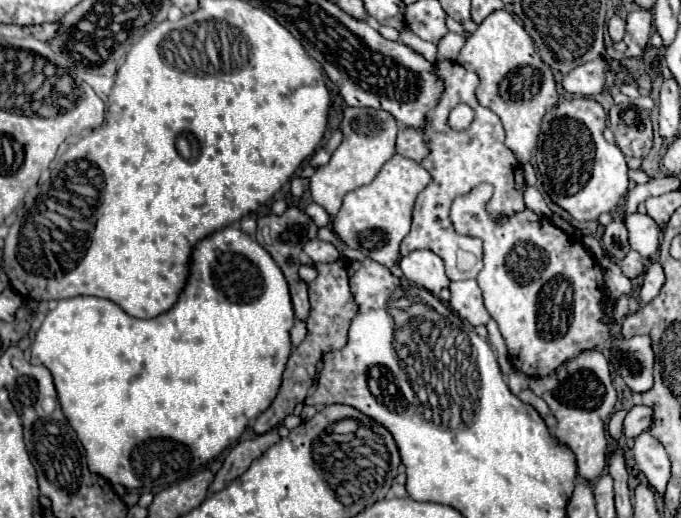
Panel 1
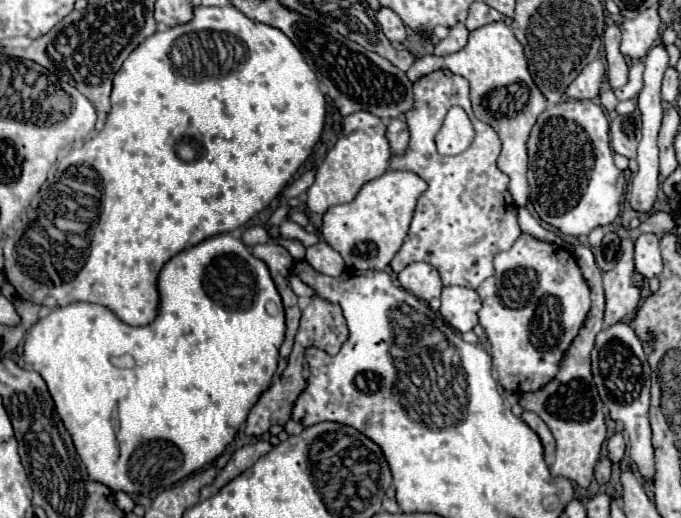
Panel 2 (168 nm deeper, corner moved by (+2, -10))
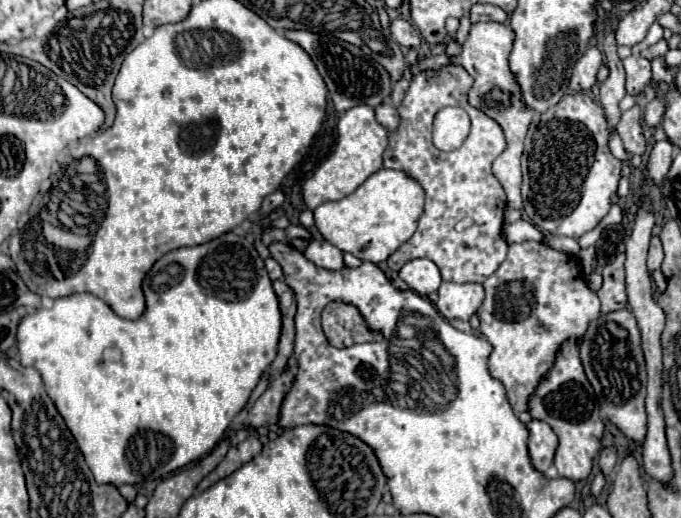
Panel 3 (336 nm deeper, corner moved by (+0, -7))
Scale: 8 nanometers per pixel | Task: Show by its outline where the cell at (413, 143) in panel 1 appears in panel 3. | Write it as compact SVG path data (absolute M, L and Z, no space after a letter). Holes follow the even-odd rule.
M381 103L381 107L375 107L375 117L387 131L395 131L399 125L397 109L391 103Z

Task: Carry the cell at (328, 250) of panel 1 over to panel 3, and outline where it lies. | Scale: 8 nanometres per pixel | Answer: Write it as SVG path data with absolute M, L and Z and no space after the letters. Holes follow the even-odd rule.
M313 239L303 255L323 269L343 269L343 251L325 239Z

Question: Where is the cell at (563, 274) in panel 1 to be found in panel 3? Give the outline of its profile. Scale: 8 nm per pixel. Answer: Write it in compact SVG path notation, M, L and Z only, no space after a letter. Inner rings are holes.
M523 241L523 243L511 243L505 261L499 265L499 269L483 283L485 287L485 299L477 311L481 319L479 331L487 337L487 341L493 345L493 351L489 355L489 373L493 379L501 381L507 399L515 413L527 411L529 395L535 391L543 375L553 367L557 349L563 341L569 337L581 337L587 331L589 321L599 317L599 299L589 289L585 277L581 275L577 261L573 255L559 253L541 241Z

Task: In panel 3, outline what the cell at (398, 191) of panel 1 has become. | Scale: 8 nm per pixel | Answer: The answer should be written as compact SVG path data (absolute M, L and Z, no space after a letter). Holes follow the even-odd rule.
M379 169L351 195L339 201L319 205L315 213L315 227L335 247L353 253L355 257L379 263L385 261L401 243L405 243L417 229L417 219L423 211L425 193L415 179L403 171Z

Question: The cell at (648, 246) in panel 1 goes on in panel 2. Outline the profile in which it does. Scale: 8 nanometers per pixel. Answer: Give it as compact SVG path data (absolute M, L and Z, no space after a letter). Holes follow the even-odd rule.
M639 234L635 240L635 268L641 276L653 278L663 270L659 238L655 234Z

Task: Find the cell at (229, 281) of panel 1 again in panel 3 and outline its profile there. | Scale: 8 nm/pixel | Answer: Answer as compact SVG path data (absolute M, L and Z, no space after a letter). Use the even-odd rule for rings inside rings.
M225 233L209 243L195 245L195 247L181 247L165 253L145 275L143 279L143 293L145 293L145 313L135 319L121 319L111 311L111 307L97 299L91 293L75 293L63 299L57 299L51 309L37 309L33 315L25 315L17 327L17 345L19 345L19 357L25 367L35 367L45 383L47 395L53 399L57 411L65 419L69 431L73 433L97 485L143 485L149 481L163 479L165 475L173 473L175 469L181 469L201 457L205 457L223 437L229 421L243 409L247 403L253 387L257 385L261 373L271 365L271 361L277 355L277 343L281 335L281 313L279 313L279 301L273 291L271 279L265 271L263 259L255 251L253 243L247 237L239 237L235 233ZM221 343L237 343L237 347L221 347ZM105 349L117 349L121 353L119 361L105 359Z

